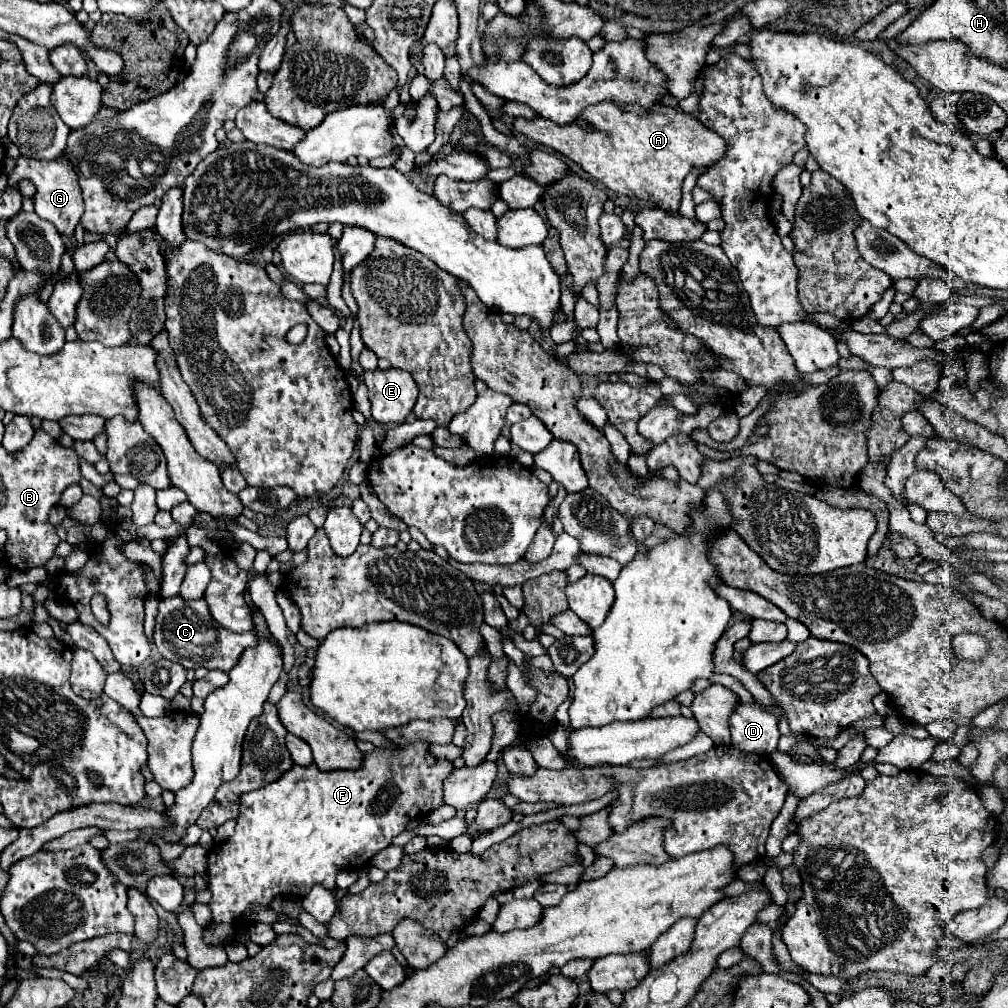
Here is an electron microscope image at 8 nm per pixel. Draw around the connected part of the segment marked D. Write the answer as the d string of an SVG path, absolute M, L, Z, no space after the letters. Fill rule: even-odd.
M738 704L730 716L732 744L750 754L770 754L778 746L778 722L754 704Z

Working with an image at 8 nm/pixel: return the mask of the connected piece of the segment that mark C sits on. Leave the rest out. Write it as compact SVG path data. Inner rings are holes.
M180 596L174 598L164 598L160 600L158 616L156 616L156 630L154 630L154 644L158 646L160 654L170 660L178 662L184 668L208 668L208 670L222 670L230 672L244 650L254 648L258 644L256 632L244 632L244 634L234 634L224 630L210 614L206 600L194 600L186 602Z

